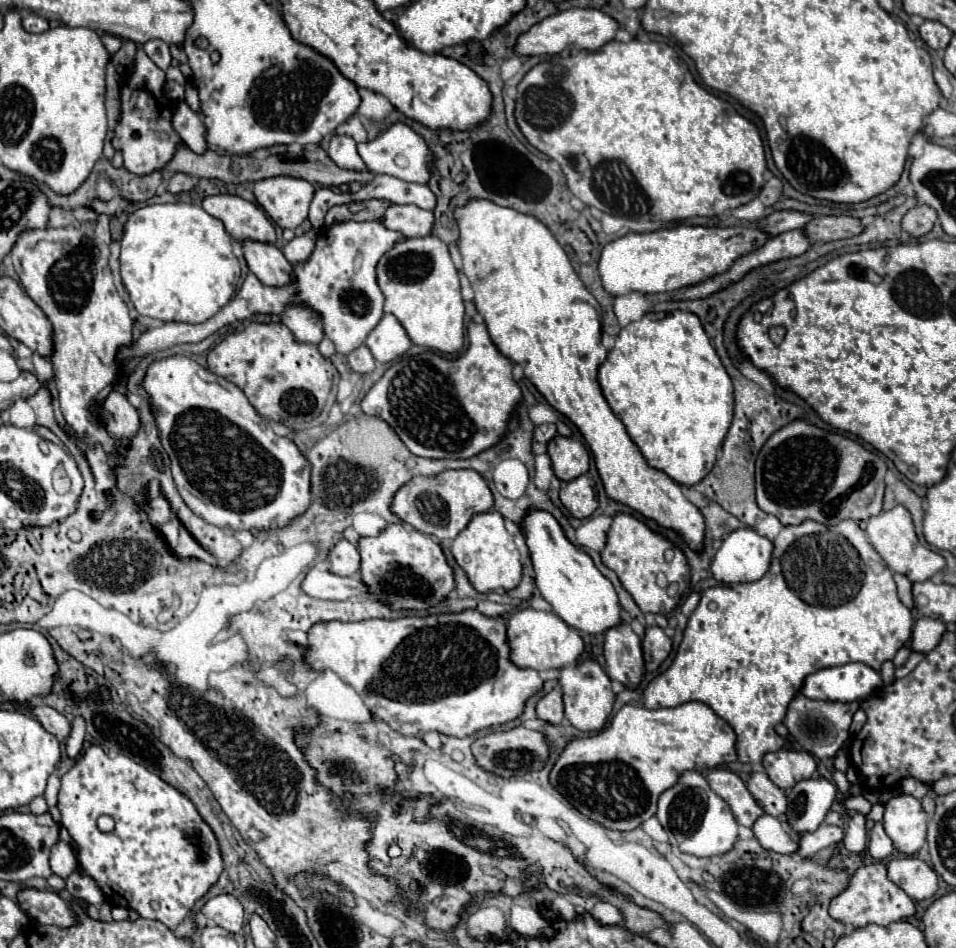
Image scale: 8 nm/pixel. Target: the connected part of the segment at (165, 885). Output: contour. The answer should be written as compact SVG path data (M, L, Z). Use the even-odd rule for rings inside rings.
M90 746L86 752L82 752L72 770L62 776L58 810L62 814L60 822L66 826L74 840L80 868L98 882L104 898L112 906L136 910L142 918L160 920L170 930L176 930L176 926L192 912L196 900L202 898L204 892L222 874L224 862L220 858L220 848L216 846L216 836L200 818L196 806L176 788L166 784L160 776L152 774L122 754L110 758L100 746ZM102 814L112 816L116 822L114 830L108 834L96 826L96 820Z

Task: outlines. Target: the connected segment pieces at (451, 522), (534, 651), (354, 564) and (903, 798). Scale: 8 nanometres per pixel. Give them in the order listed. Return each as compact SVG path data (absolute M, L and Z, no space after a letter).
M444 470L432 478L414 476L410 482L402 484L390 502L390 512L412 528L436 536L442 540L456 538L458 532L470 522L472 514L486 512L494 504L488 482L476 470Z
M526 608L512 614L506 626L506 642L510 648L510 660L518 668L532 668L538 672L572 664L584 650L584 642L574 628L562 622L556 614L548 614L534 608Z
M344 538L328 550L328 560L330 572L338 576L356 576L356 570L360 568L360 554L356 546Z
M900 794L888 800L882 822L894 848L902 854L914 854L926 842L928 816L914 796Z

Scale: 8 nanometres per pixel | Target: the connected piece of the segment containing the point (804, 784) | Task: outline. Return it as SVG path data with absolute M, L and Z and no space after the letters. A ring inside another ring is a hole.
M824 776L796 782L796 786L792 786L788 792L788 824L796 832L816 830L830 810L836 794L836 784Z

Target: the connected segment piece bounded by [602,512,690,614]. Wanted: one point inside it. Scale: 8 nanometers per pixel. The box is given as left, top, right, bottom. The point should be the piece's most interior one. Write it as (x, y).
(634, 551)

